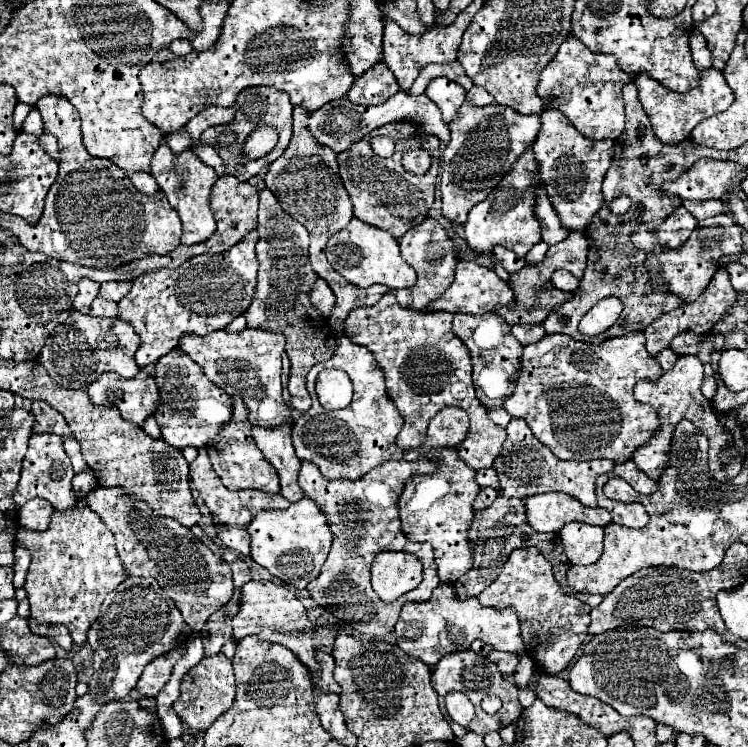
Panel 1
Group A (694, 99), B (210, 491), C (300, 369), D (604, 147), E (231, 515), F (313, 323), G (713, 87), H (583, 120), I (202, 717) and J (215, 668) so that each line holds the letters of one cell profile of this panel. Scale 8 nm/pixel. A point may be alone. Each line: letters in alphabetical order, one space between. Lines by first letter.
A G
B E
C F
D
H
I J

